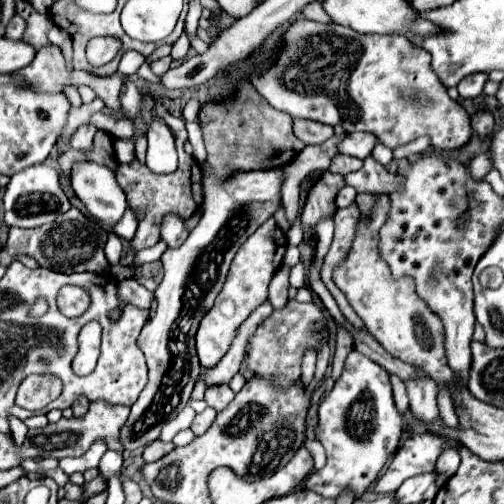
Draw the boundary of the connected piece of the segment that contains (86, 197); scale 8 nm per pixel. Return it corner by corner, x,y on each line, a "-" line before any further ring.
76,161
72,165
70,177
72,177
72,187
74,187
76,195
86,205
90,215
100,219
106,227
112,227
124,215
124,211
126,211
126,195
120,189
120,185
116,183
116,177
108,167
98,165
94,161

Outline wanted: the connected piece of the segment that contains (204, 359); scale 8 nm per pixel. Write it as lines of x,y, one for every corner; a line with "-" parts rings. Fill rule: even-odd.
268,219
264,225
260,225
246,239
246,243
238,249
238,253
230,265
226,285
220,291
220,295
216,297
214,307
204,315
200,329
196,333
196,349
198,349
202,367
206,367
206,369
214,367
228,353
228,347
234,341
238,327
248,319
248,315
256,307
260,307
266,301
268,283
270,283
272,275
280,269
284,253
286,253
286,235
282,233
282,229
276,225
274,219

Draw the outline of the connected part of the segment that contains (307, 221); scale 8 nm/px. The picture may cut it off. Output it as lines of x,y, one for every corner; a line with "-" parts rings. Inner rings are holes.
324,173
320,177
320,181
310,189
306,205
302,209
302,225
304,225
304,235
312,235
314,233
314,225
320,219
334,219
338,207
336,207
336,195
338,191
344,187
344,177
342,175
334,175
334,173

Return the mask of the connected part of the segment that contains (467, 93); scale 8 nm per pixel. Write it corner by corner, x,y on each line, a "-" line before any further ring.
474,73
474,75
468,75
468,77
462,79
460,85
458,85
460,97
466,97
466,99
478,97
478,95
484,91
484,83
486,83
486,81
488,81
488,75
486,75
486,73

